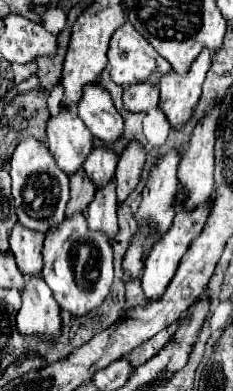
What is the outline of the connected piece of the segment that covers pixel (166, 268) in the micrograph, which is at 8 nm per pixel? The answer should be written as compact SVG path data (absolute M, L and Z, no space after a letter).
M211 196L209 202L205 202L205 204L201 202L201 206L197 206L197 210L191 210L189 214L185 214L183 210L177 210L175 212L175 218L173 218L173 226L155 242L155 246L149 252L149 258L145 262L145 272L143 272L143 278L141 278L141 286L143 286L143 290L145 290L145 294L149 298L157 298L157 296L161 296L167 290L167 286L169 286L175 270L177 270L177 262L187 252L187 248L191 246L191 242L201 234L207 218L211 214L213 198L215 196Z

